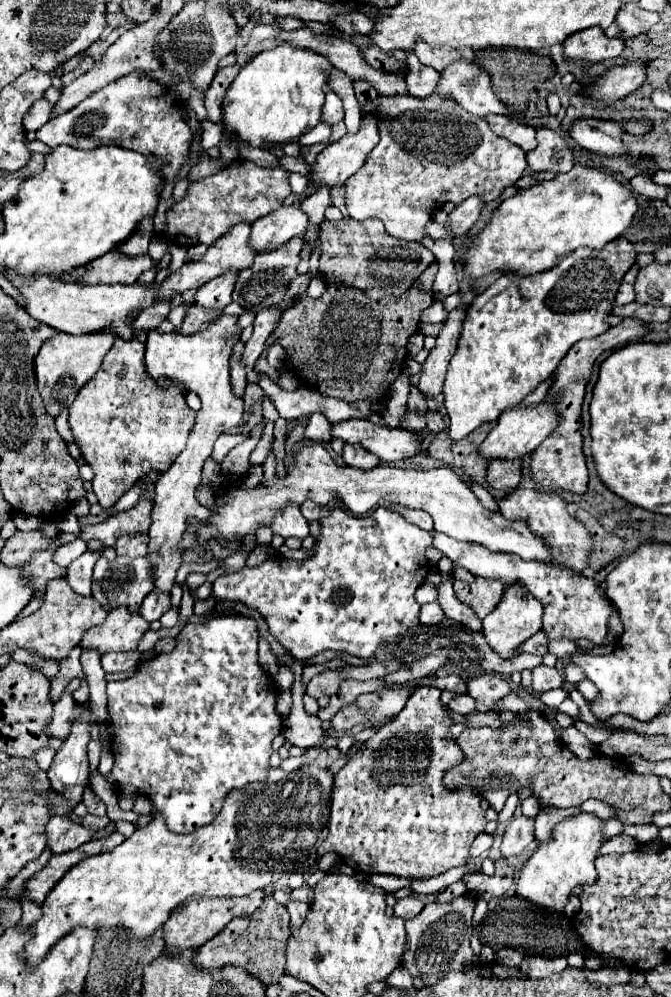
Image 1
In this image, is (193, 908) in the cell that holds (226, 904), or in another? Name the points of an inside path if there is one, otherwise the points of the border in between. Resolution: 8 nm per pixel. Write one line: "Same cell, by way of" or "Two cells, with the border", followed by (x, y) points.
Same cell, by way of (194, 909)

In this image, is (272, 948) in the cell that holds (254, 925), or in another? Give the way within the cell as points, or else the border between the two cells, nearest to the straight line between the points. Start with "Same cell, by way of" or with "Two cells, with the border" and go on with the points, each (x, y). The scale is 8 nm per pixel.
Same cell, by way of (254, 943)

